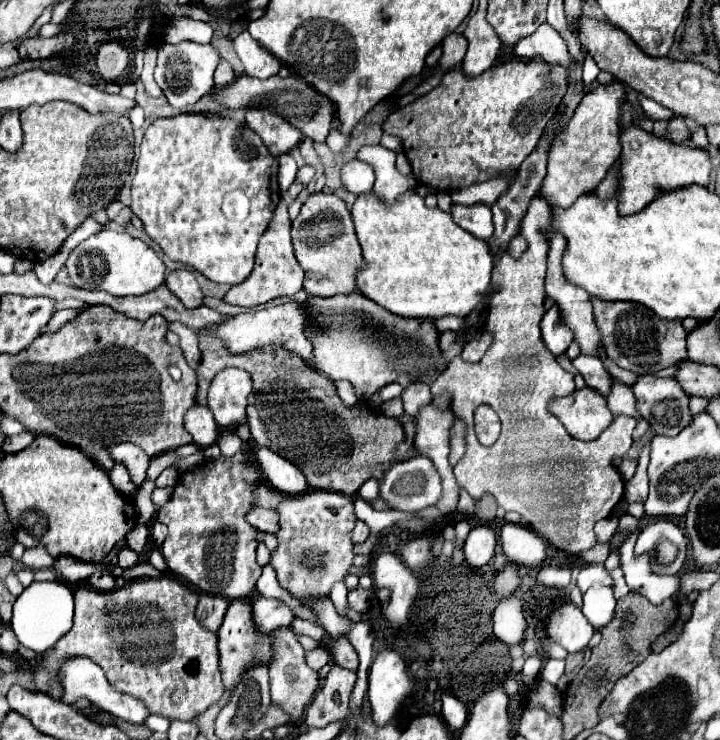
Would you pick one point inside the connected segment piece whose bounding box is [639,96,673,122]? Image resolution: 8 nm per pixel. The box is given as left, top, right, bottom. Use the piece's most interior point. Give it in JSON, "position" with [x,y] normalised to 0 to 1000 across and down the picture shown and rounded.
{"position":[906,147]}

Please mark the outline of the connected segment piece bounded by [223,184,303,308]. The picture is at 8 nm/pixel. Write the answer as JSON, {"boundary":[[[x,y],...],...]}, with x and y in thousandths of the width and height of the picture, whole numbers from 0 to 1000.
{"boundary":[[[404,249],[399,259],[390,262],[390,270],[379,286],[376,303],[371,305],[371,314],[365,314],[354,346],[354,362],[346,370],[343,378],[335,384],[326,384],[318,389],[318,395],[310,400],[315,411],[326,411],[335,416],[354,416],[360,411],[368,411],[385,400],[407,400],[421,389],[421,362],[413,357],[410,343],[407,343],[407,330],[404,330],[404,297],[399,289],[399,278],[410,270],[410,265],[421,257],[415,249]]]}

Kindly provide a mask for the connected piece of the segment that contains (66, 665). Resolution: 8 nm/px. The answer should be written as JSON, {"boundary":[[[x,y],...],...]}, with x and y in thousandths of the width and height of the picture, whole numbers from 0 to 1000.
{"boundary":[[[118,886],[88,892],[88,897],[82,900],[82,908],[79,908],[79,916],[82,916],[82,924],[88,927],[88,943],[85,943],[85,946],[88,946],[90,951],[96,951],[96,954],[104,954],[107,946],[121,943],[121,946],[126,946],[135,957],[140,957],[140,959],[157,965],[160,970],[168,970],[168,973],[176,973],[176,976],[185,976],[185,978],[196,978],[196,976],[207,968],[207,962],[204,962],[204,957],[199,954],[196,946],[157,932],[154,924],[149,922],[143,905],[140,905],[132,895],[126,895],[124,889],[118,889]]]}

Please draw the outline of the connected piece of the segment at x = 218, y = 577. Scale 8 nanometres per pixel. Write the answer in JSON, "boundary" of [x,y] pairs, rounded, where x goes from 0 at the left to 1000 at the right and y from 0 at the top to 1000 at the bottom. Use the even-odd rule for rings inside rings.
{"boundary":[[[329,614],[324,619],[288,622],[246,649],[238,676],[218,689],[218,703],[235,716],[224,746],[240,776],[257,781],[279,800],[318,811],[343,808],[351,800],[363,765],[354,757],[354,714],[338,697],[349,684],[349,659],[357,646],[357,635],[340,624],[338,614]]]}

